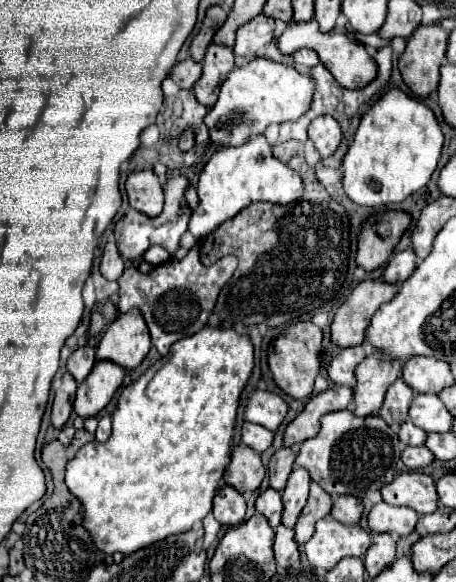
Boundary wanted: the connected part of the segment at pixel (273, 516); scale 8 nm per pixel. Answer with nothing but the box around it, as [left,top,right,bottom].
[255,488,283,528]

